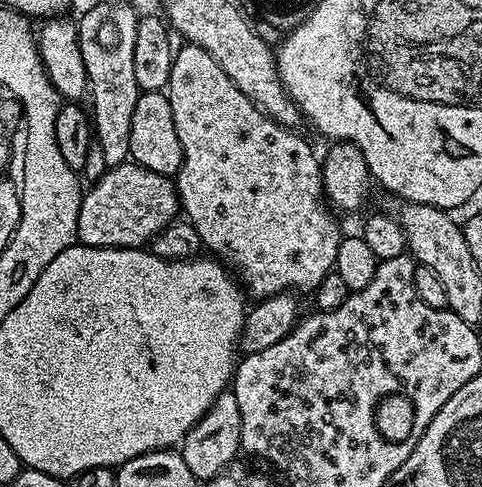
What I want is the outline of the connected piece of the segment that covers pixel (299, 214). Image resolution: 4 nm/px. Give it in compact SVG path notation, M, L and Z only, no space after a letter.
M184 44L181 47L181 50L179 47L175 51L172 60L172 71L166 93L170 100L170 112L174 112L174 128L178 131L178 140L182 140L182 164L180 165L180 173L175 175L174 181L178 187L183 217L191 222L192 227L198 232L203 249L211 252L219 261L231 267L241 287L251 297L253 294L253 299L263 300L273 298L275 294L301 292L300 290L315 291L316 285L326 275L333 273L338 256L338 244L342 237L340 226L336 223L335 216L337 217L337 215L330 209L329 203L324 197L324 171L321 159L318 154L316 158L311 144L306 139L299 138L295 134L297 132L295 129L279 126L259 106L253 104L232 83L230 76L226 76L226 72L222 72L222 68L218 68L218 64L214 60L214 56L210 56L210 52L191 44Z

